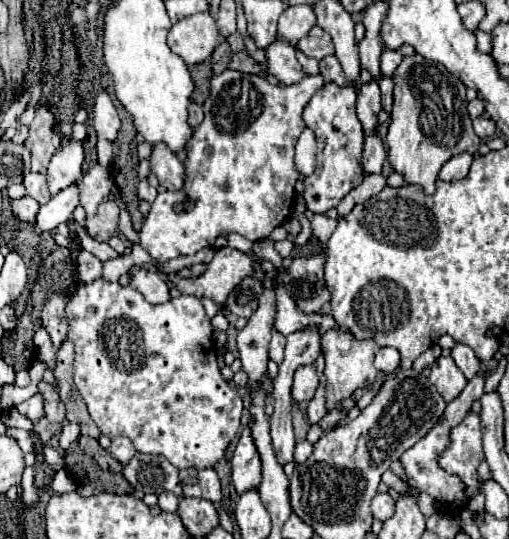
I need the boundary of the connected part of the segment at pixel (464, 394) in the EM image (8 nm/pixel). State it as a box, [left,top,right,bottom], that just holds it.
[400,374,486,512]

